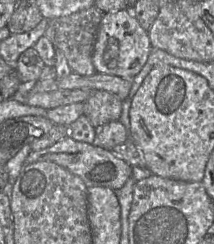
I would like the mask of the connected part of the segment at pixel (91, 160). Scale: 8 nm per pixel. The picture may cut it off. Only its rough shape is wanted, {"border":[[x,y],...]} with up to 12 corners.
{"border":[[71,136],[25,165],[54,162],[86,187],[122,188],[133,167],[112,151]]}

